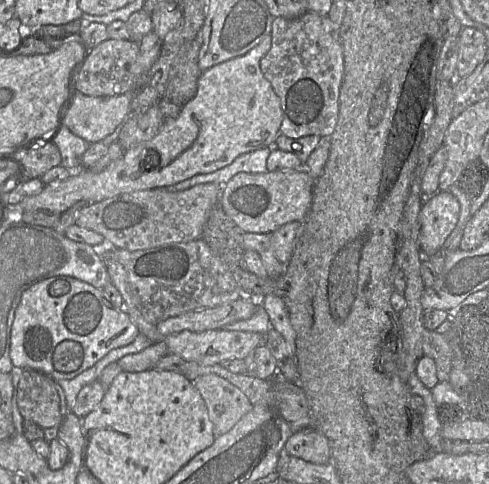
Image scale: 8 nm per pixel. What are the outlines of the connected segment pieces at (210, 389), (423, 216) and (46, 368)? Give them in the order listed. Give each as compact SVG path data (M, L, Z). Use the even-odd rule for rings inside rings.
M202 375L193 384L205 402L215 438L230 431L253 408L243 391L219 375Z
M449 190L425 197L420 210L419 247L424 257L439 253L460 217L460 202Z
M55 276L23 292L11 327L9 355L13 367L38 371L55 381L70 380L94 366L111 350L133 342L139 333L127 312L113 308L104 298L102 289L70 276Z

